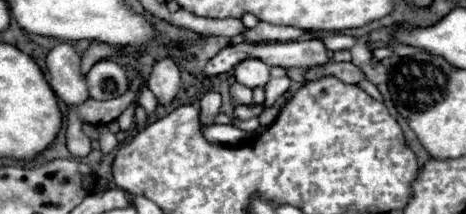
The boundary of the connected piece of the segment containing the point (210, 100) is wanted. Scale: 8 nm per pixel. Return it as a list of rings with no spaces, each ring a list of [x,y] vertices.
[[[216,90],[206,92],[206,94],[200,98],[200,106],[202,106],[200,120],[202,120],[204,124],[212,124],[212,122],[214,122],[214,116],[220,112],[220,104],[222,104],[222,94],[220,94],[220,92],[216,92]]]

